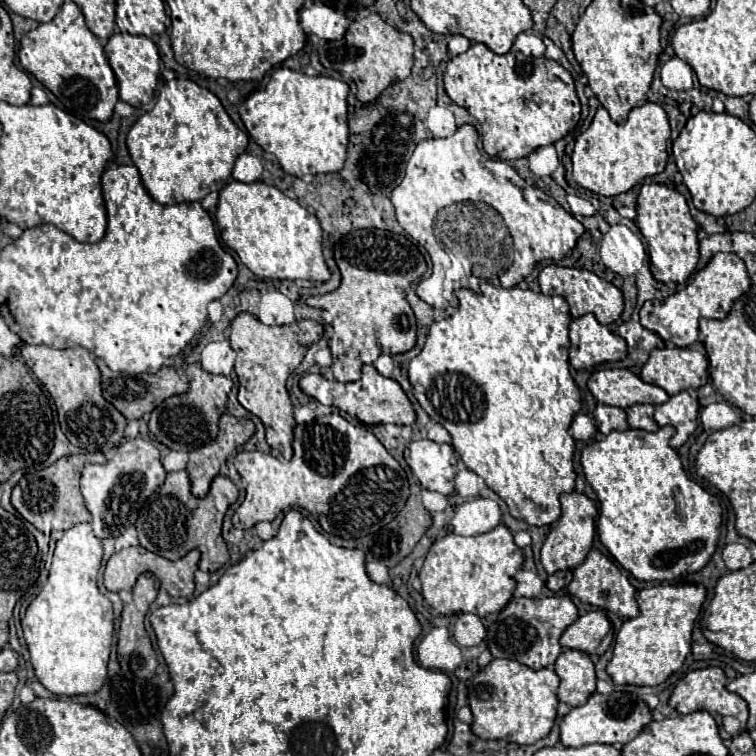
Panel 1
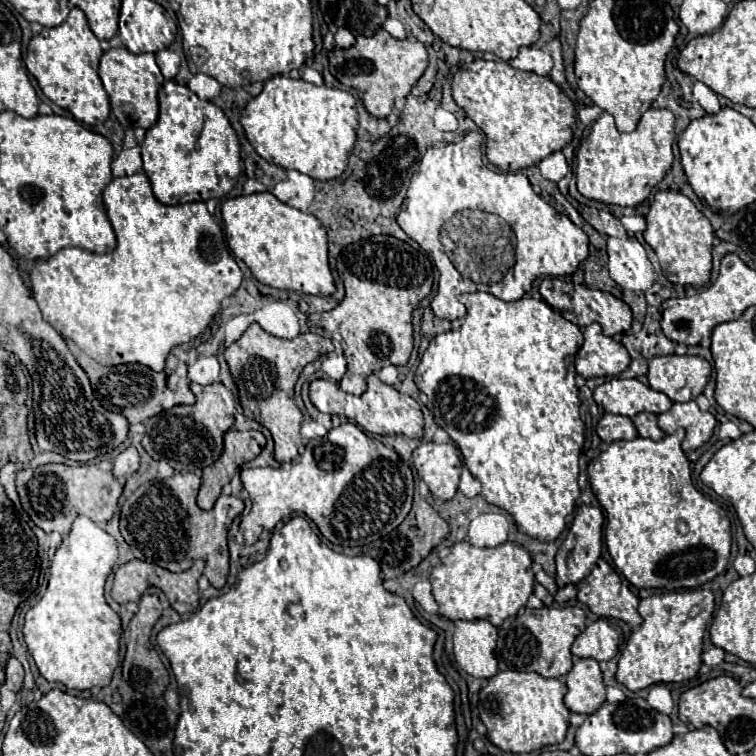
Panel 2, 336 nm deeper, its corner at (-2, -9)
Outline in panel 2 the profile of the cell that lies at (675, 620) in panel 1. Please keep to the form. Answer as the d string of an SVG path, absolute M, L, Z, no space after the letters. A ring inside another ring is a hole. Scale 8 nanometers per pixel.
M692 589L692 591L682 591L682 593L652 595L652 597L640 601L638 613L644 617L644 623L640 625L638 631L632 633L632 637L628 639L624 651L618 659L618 671L616 671L618 683L626 685L630 691L638 691L638 689L646 689L654 683L680 683L680 681L692 679L702 665L702 659L700 659L702 641L704 641L708 621L714 615L712 591L710 589Z

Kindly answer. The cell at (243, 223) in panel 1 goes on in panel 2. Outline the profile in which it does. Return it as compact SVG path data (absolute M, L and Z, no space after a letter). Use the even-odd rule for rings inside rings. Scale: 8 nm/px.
M264 191L228 199L222 205L222 219L230 251L246 263L260 283L322 297L334 295L326 229L314 215L284 205L270 191Z

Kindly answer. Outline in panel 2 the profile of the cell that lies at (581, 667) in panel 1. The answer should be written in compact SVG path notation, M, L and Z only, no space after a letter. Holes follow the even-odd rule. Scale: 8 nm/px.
M576 659L572 671L566 675L568 693L564 703L570 711L580 715L594 713L606 701L606 687L598 661Z

